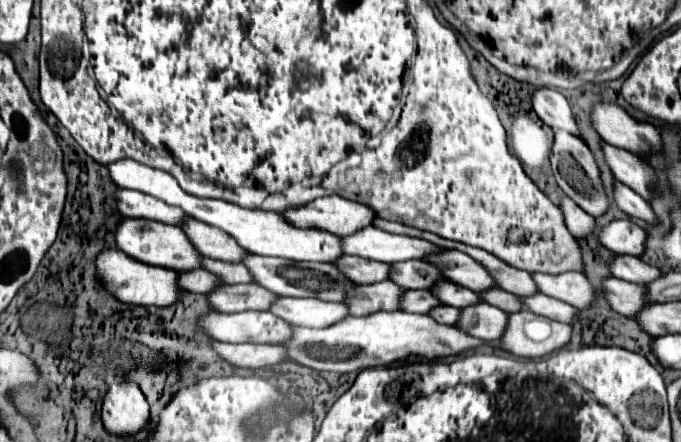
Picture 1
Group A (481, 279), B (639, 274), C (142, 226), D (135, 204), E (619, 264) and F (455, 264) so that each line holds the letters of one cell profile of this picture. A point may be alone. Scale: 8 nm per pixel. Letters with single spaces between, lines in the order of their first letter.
A F
B E
C
D

